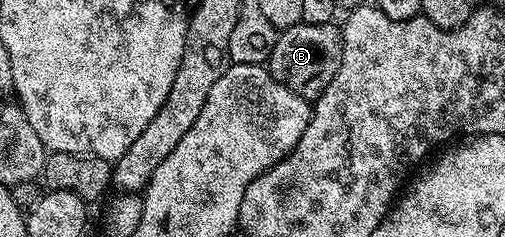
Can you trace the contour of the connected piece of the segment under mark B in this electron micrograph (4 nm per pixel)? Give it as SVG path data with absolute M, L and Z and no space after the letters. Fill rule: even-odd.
M338 24L291 25L276 36L271 57L265 62L266 68L289 91L308 99L314 99L329 87L337 67L341 67L343 54L343 31Z

